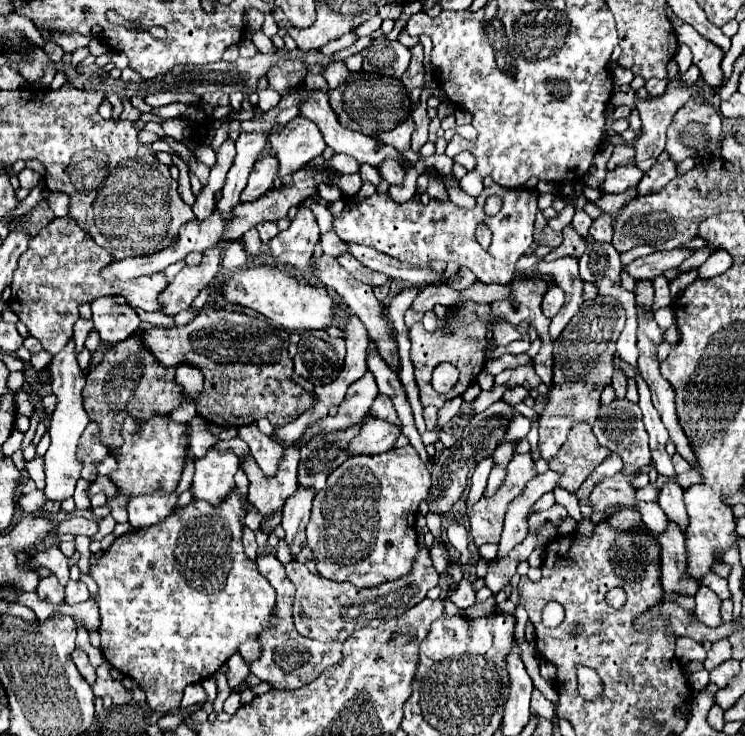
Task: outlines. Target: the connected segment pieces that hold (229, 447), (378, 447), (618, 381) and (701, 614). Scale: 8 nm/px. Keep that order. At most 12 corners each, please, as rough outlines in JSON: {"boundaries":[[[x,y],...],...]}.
{"boundaries":[[[242,439],[216,441],[214,449],[232,451],[240,463],[250,457],[250,449]],[[376,419],[360,427],[350,455],[392,449],[402,427]],[[616,371],[612,387],[616,399],[626,397],[626,375]],[[702,585],[694,613],[706,627],[722,623],[718,595]]]}

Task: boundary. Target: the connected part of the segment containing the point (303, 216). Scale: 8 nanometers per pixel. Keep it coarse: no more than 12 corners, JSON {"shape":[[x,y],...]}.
{"shape":[[310,209],[270,241],[276,263],[310,273],[320,229]]}

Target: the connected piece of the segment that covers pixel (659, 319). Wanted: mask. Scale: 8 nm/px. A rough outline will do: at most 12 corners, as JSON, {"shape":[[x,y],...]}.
{"shape":[[670,307],[656,311],[654,321],[666,331],[674,325],[674,313]]}

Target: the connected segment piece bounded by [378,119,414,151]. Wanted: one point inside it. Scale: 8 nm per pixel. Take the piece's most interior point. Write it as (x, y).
(400, 137)

